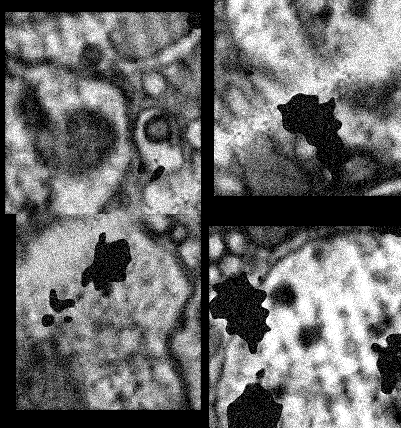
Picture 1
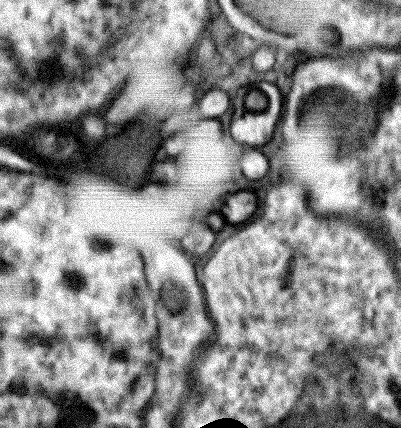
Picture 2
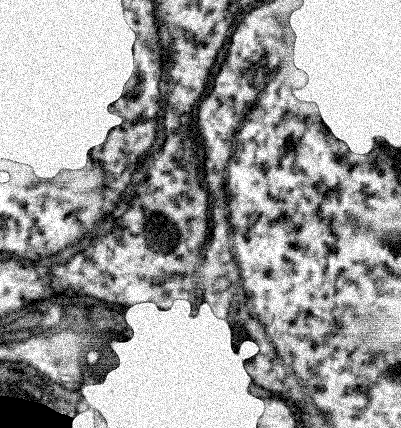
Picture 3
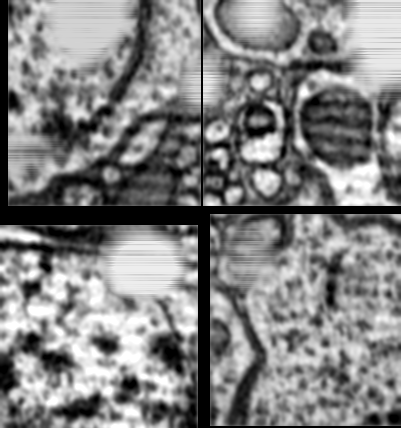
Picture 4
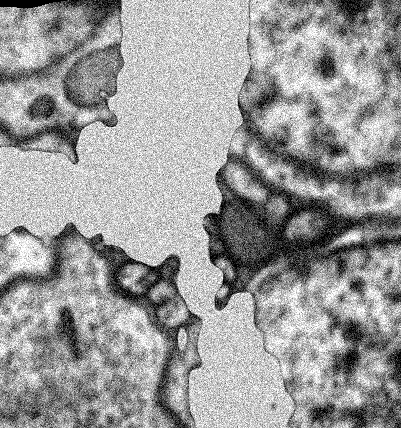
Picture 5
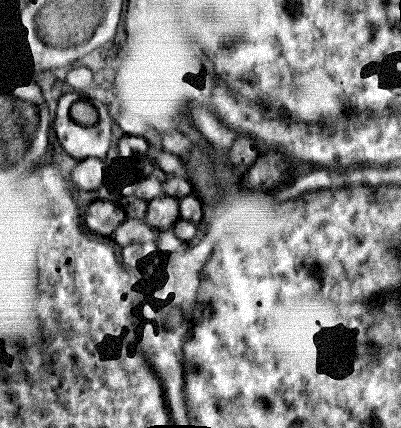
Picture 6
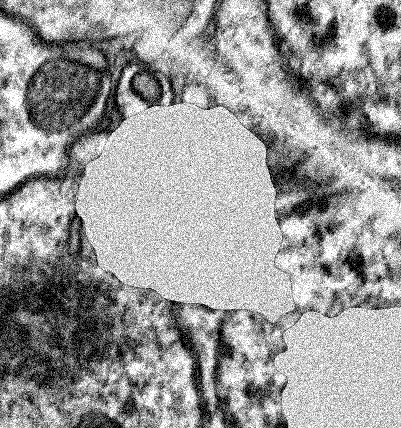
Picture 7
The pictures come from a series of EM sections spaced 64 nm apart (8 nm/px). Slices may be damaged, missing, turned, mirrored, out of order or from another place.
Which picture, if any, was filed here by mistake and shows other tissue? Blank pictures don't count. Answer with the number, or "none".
3

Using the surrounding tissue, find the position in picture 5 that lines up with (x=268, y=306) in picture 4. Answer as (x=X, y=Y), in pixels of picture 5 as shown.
(x=141, y=351)

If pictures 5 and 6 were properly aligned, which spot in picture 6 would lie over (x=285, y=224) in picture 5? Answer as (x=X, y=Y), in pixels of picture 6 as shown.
(x=251, y=164)

